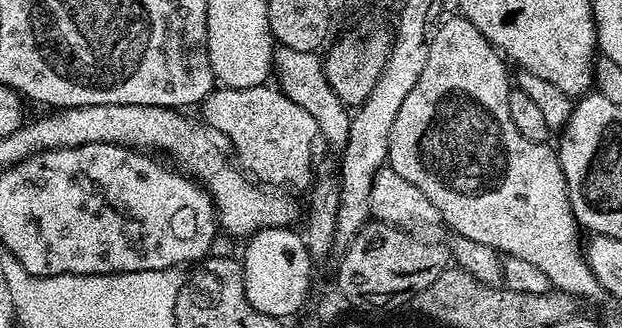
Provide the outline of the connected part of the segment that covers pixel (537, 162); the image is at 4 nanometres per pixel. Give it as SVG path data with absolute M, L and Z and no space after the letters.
M447 17L443 19L442 24L438 26L436 37L432 37L432 49L428 49L428 61L424 64L424 73L420 73L420 81L412 85L412 93L404 97L404 105L400 105L400 113L396 113L396 121L392 125L392 137L390 138L390 153L388 156L388 166L393 171L400 173L404 181L412 181L432 205L436 205L438 212L442 214L442 222L448 228L454 230L455 236L463 235L480 245L488 245L493 251L501 253L503 256L511 255L520 257L523 261L532 261L532 265L537 265L548 277L551 288L562 291L564 294L572 295L578 301L583 299L603 298L604 292L602 286L598 284L597 277L594 276L594 270L586 262L584 254L583 240L578 240L578 231L580 224L572 213L572 205L568 201L566 192L566 182L564 173L560 169L557 150L549 142L537 143L528 141L528 137L523 137L520 129L516 129L512 122L512 116L508 110L508 97L512 90L512 75L506 72L507 64L503 56L493 47L472 25L472 21L461 17Z

